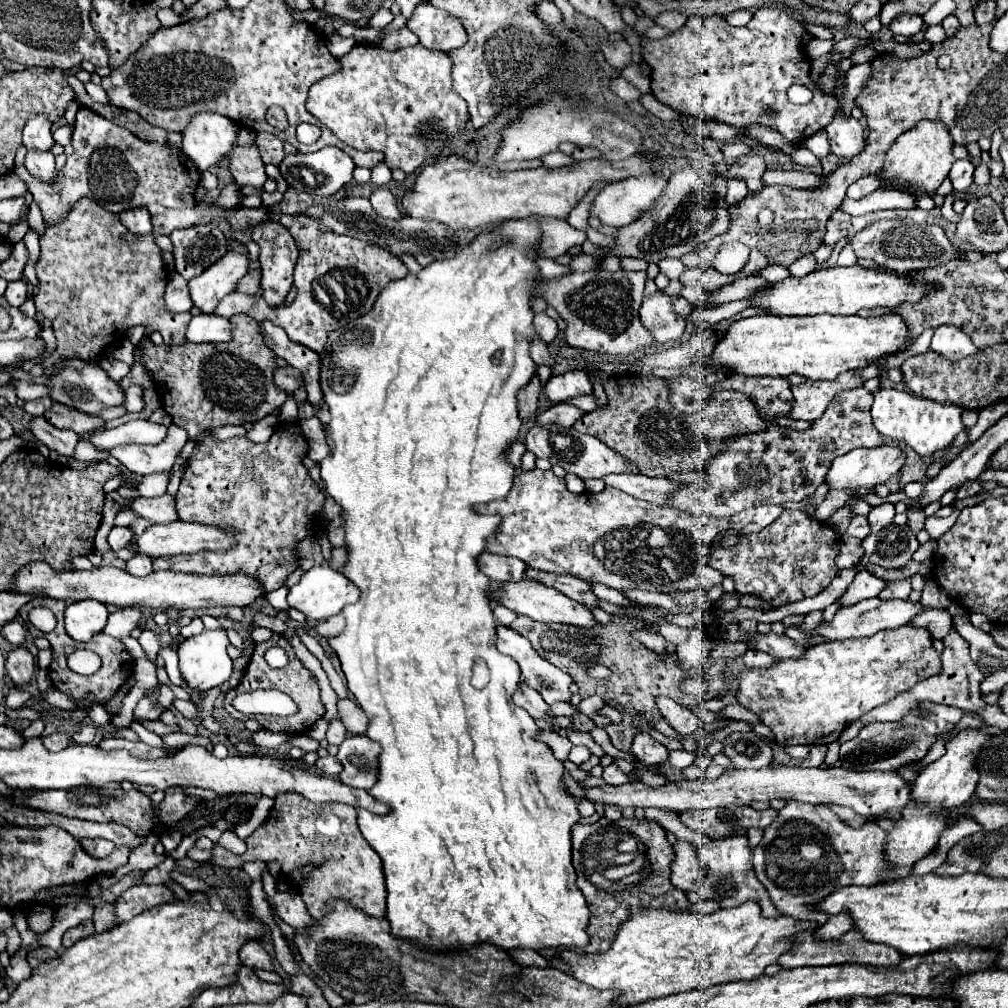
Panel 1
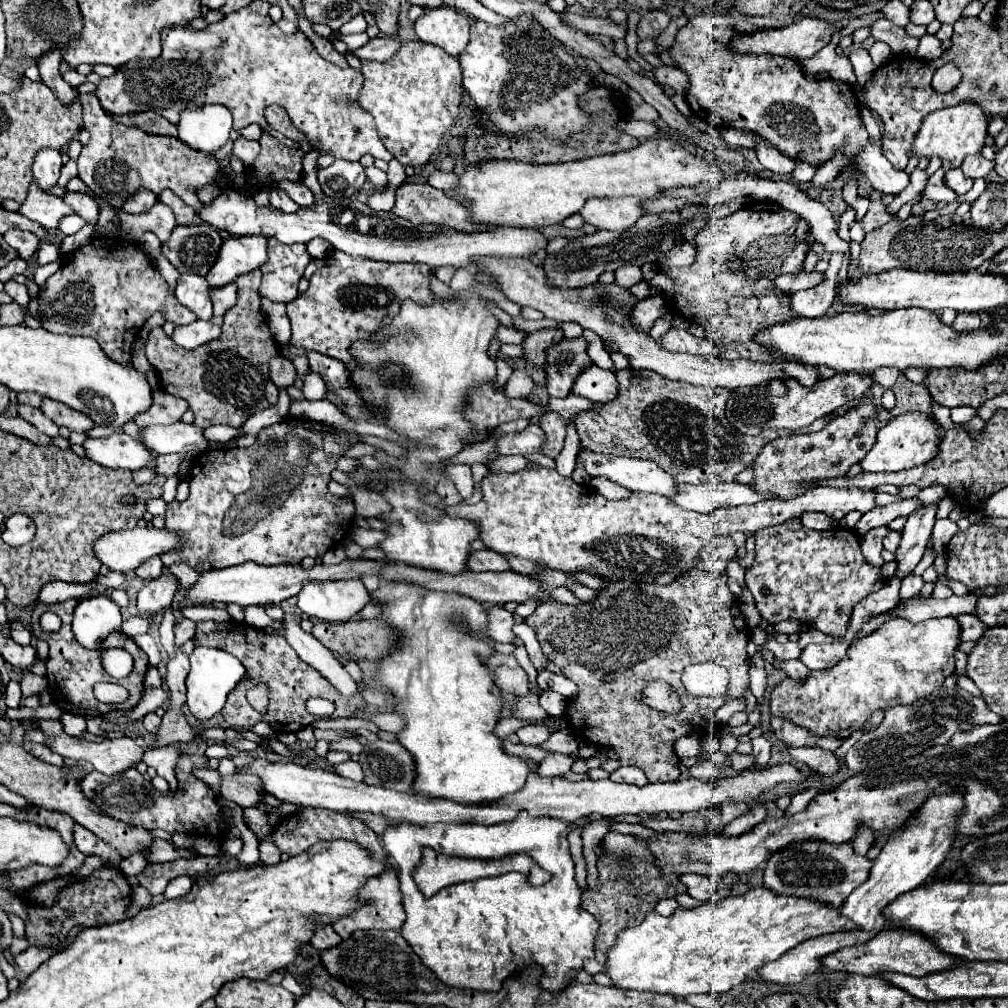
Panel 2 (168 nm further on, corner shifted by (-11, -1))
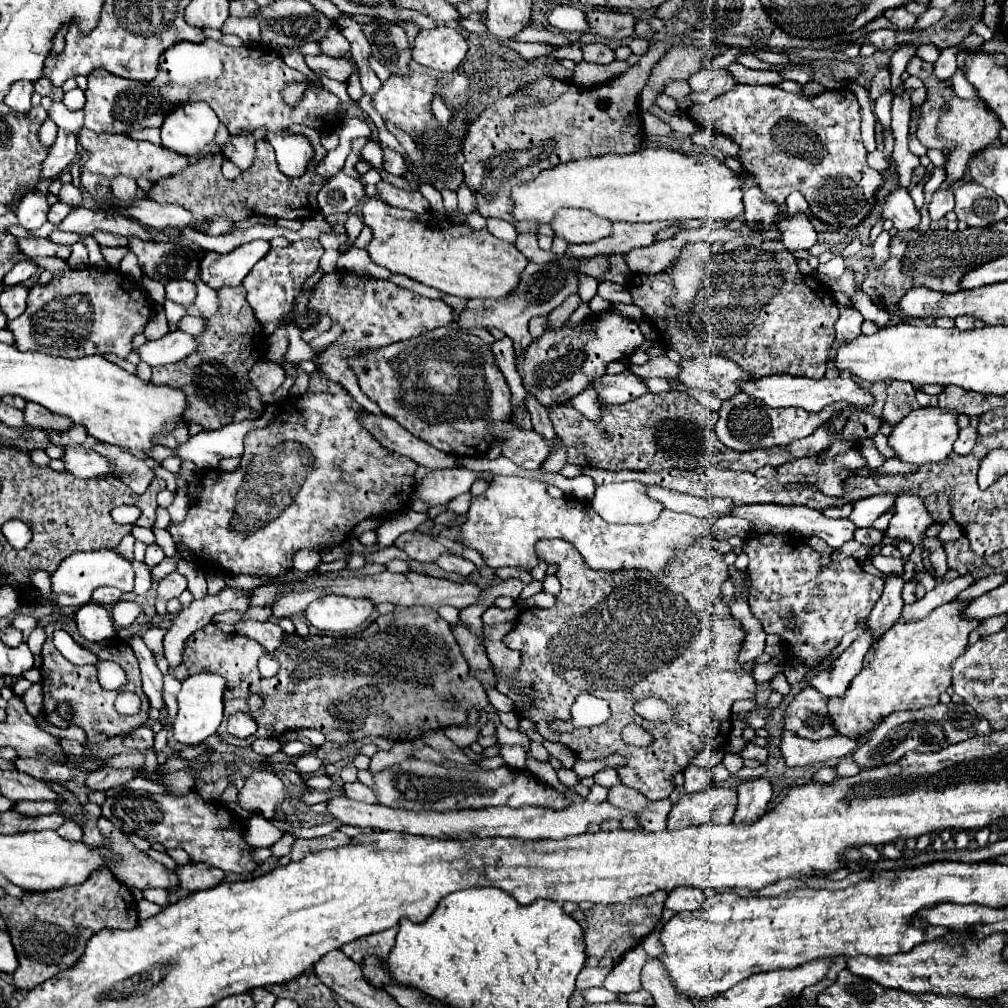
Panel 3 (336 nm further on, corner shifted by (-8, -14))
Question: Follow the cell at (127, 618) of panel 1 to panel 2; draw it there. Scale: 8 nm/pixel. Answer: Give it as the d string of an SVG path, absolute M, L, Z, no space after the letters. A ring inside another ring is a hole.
M165 569L165 573L153 581L149 581L137 597L137 609L139 615L151 617L159 611L165 611L171 601L173 601L173 593L177 589L177 577Z

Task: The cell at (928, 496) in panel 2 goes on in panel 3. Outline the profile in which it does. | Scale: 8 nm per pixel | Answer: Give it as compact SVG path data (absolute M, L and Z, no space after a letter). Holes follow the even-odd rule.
M906 494L896 500L894 516L890 520L890 526L884 532L888 538L904 538L914 546L908 560L914 562L916 574L926 572L922 562L922 544L926 540L926 528L930 524L934 524L934 518L926 510L924 502L920 498L914 498L912 494Z

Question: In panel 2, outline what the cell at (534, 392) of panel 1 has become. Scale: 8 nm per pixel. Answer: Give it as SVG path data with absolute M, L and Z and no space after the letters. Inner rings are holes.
M539 329L539 331L531 333L523 341L523 349L527 353L527 361L531 365L545 367L545 349L549 349L549 345L561 341L561 337L563 337L561 329Z

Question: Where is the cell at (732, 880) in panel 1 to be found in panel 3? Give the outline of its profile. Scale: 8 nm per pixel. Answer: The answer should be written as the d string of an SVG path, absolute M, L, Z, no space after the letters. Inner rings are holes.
M766 778L746 780L738 786L738 808L734 814L736 824L754 824L770 810L772 788Z

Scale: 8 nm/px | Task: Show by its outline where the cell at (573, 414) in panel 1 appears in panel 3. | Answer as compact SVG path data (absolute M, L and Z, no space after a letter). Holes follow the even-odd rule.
M502 422L502 426L490 426L490 432L494 438L506 438L502 444L502 456L510 458L520 468L538 470L550 454L550 444L534 430L526 432L514 428L510 422Z

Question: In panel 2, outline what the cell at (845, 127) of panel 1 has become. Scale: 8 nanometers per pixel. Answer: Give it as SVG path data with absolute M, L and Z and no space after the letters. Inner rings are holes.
M867 143L867 147L857 157L857 167L865 171L871 187L883 195L899 195L909 185L909 175L905 171L895 171L885 159L881 147Z

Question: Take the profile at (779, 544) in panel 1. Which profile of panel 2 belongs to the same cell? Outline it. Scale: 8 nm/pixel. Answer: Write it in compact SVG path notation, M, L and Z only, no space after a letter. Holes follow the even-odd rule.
M799 517L785 521L785 525L765 527L755 533L755 565L745 573L745 585L753 593L755 605L761 617L769 623L797 619L803 625L809 625L827 635L845 635L847 621L857 601L867 597L873 591L883 587L885 579L881 567L869 565L861 555L859 537L851 529L831 529L831 531L813 531L801 525Z

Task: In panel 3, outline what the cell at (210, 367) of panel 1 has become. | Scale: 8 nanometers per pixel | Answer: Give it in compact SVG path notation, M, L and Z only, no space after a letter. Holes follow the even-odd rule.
M244 286L218 290L220 310L206 324L206 332L198 336L200 346L188 358L152 368L152 384L172 386L186 394L188 408L182 416L186 424L198 424L204 430L218 430L226 424L240 420L254 420L262 416L264 402L260 392L254 388L248 372L262 358L264 332L260 322L246 300Z

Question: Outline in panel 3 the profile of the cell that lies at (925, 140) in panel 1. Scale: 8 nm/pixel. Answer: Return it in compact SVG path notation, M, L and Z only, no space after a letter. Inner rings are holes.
M912 56L908 62L908 72L924 82L928 86L930 98L926 100L922 108L922 118L918 122L918 140L926 148L936 148L936 150L946 150L948 152L948 162L946 162L947 178L940 185L940 190L950 190L952 182L962 178L966 172L968 162L984 150L988 144L992 144L998 138L1000 122L994 114L986 110L986 106L980 100L962 100L954 94L952 86L934 78L932 76L932 64L924 62L920 56Z

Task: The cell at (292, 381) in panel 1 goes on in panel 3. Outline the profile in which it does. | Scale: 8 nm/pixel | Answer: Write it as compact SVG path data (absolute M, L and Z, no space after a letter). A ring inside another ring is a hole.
M262 360L262 362L256 362L252 366L250 380L258 388L258 392L262 396L266 396L266 394L272 394L286 380L286 374L284 374L284 368L280 364L270 362L270 360Z

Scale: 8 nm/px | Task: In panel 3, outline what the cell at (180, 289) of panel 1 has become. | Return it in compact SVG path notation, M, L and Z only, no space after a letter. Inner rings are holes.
M172 280L166 284L166 298L180 304L184 310L188 310L188 308L192 308L192 304L196 300L196 286L194 286L194 282Z

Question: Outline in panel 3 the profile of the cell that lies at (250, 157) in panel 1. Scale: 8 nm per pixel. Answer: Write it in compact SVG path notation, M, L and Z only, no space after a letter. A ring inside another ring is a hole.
M238 134L238 138L232 136L232 140L224 148L224 154L240 170L248 170L254 164L254 138L252 138L252 134Z

